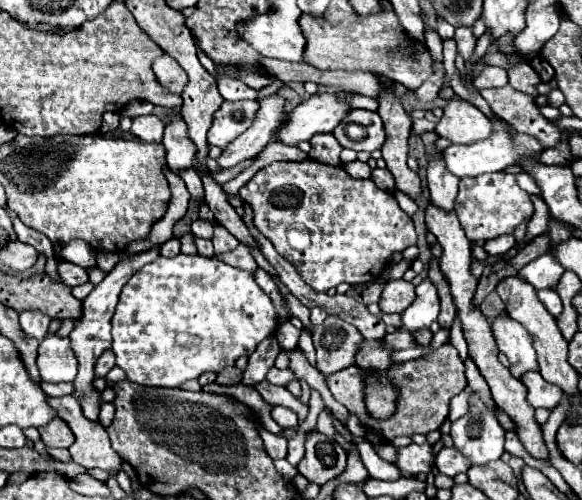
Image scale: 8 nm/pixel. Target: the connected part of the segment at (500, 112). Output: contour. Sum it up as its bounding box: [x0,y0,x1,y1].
[480,85,560,147]

